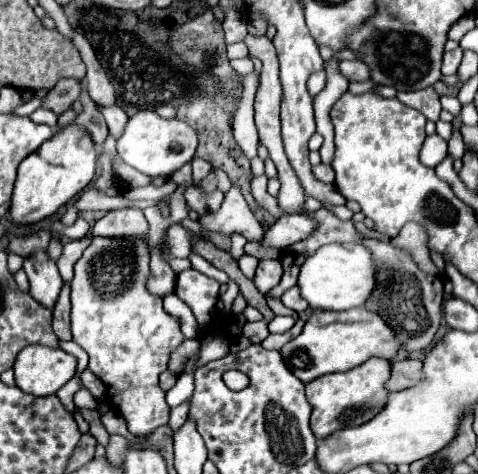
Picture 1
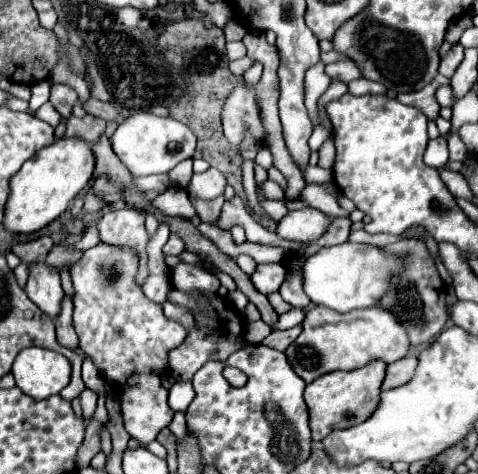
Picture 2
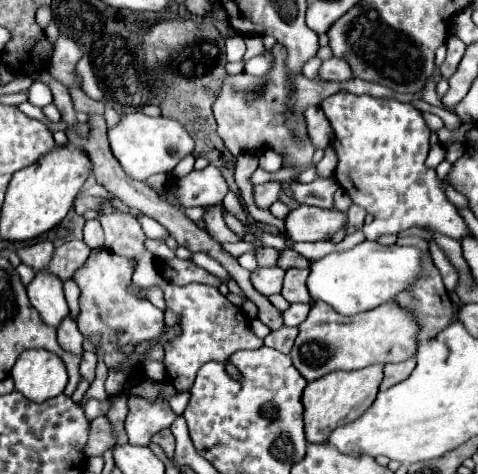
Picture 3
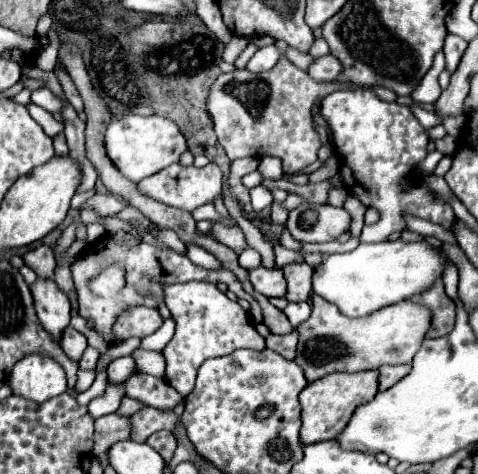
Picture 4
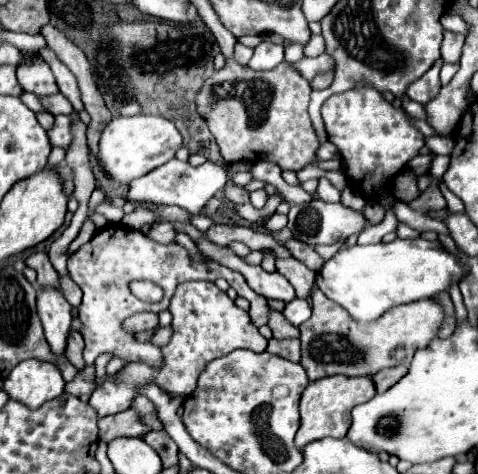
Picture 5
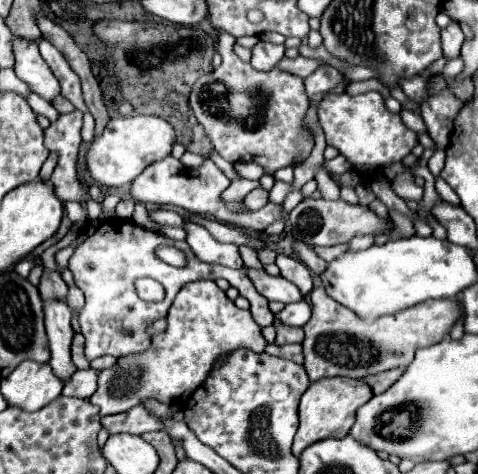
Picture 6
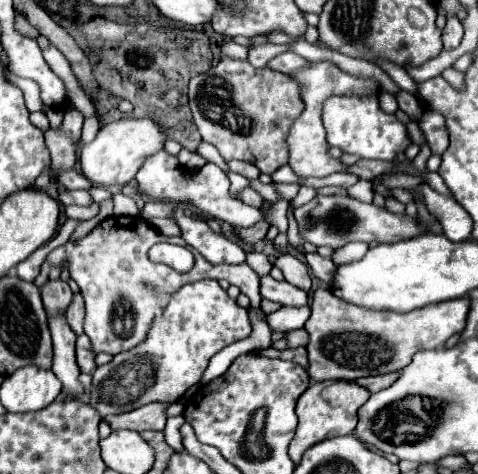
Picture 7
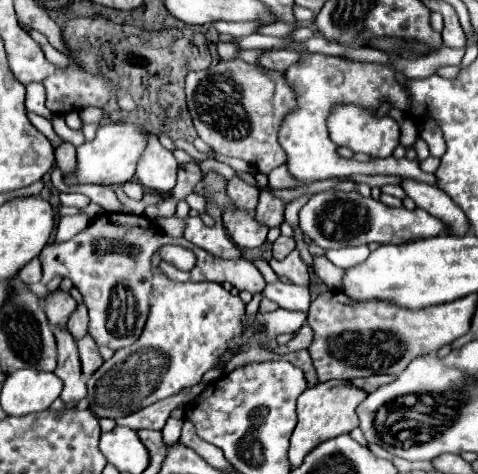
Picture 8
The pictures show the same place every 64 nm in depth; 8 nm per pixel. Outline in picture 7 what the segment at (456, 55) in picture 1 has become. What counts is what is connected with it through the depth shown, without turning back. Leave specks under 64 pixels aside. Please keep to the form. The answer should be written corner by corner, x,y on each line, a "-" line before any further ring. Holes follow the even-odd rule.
446,16
446,18
448,18
448,22
442,30
442,42
444,42
444,48
452,50
452,48
458,48
462,42
462,24
454,16

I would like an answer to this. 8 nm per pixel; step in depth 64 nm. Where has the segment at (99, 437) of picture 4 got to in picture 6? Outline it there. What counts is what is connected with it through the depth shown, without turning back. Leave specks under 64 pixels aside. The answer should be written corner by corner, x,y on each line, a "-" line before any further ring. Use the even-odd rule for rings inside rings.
136,406
128,412
122,414
112,414
112,416
104,416
102,418
102,428
108,430
110,436
114,434
144,434
144,432
152,432
152,430
160,430
162,422
158,418
154,418
144,406

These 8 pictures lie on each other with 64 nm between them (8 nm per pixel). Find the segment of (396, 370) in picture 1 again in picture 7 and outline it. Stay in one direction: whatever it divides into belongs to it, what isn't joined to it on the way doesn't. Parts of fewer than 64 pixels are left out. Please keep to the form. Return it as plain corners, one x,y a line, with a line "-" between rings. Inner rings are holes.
392,372
392,374
380,374
380,376
368,376
368,378
360,378
356,380
360,386
368,388
370,392
380,392
382,388
388,388
390,384
396,382
396,378
400,376
400,372

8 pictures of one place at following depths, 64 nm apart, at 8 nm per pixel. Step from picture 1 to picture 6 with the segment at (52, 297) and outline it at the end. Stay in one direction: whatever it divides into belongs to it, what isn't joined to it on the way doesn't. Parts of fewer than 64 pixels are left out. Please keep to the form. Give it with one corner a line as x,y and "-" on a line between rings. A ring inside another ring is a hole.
54,300
52,304
44,304
44,326
50,342
50,366
64,382
76,372
76,366
70,360
70,342
74,336
72,330
72,314
64,300

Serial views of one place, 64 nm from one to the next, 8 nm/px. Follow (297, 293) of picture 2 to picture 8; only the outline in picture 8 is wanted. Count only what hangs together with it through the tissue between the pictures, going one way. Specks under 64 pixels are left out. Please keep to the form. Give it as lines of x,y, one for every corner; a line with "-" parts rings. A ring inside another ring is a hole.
292,250
282,262
280,260
270,260
270,266
278,276
286,276
292,284
298,286
310,286
310,276
308,276
308,266
302,262
298,250

